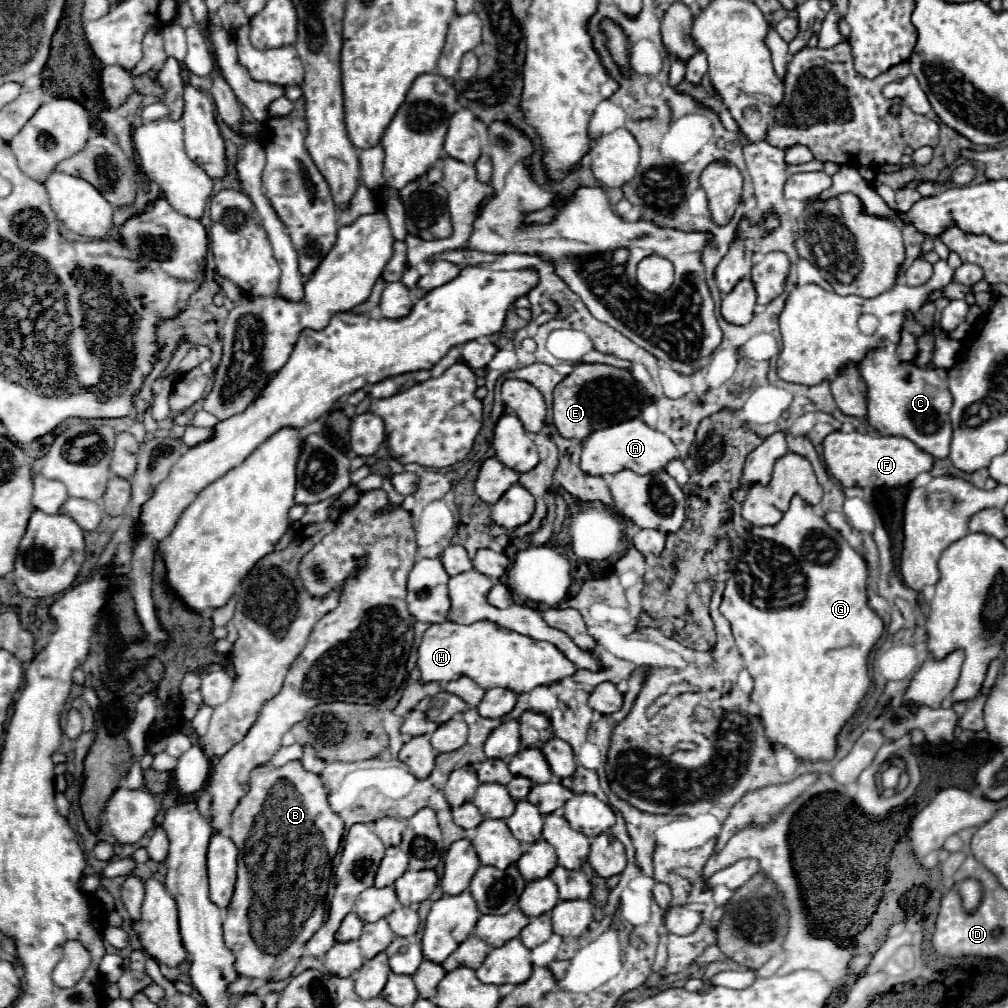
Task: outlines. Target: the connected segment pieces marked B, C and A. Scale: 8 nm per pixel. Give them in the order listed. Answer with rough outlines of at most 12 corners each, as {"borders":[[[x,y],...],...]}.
{"borders":[[[298,761],[234,809],[224,943],[288,979],[326,917],[344,821]],[[916,337],[896,355],[858,363],[866,419],[934,459],[952,439],[946,371],[910,363]],[[642,419],[592,433],[580,469],[594,477],[662,471],[676,445]]]}

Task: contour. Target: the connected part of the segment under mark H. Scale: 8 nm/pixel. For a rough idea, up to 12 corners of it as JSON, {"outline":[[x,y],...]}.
{"outline":[[492,621],[430,625],[422,681],[528,693],[576,673],[554,645]]}

